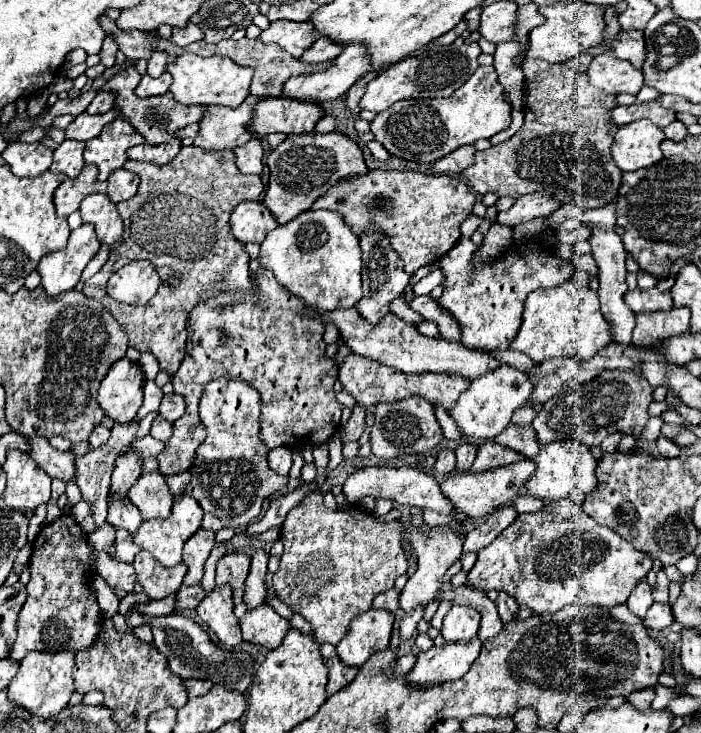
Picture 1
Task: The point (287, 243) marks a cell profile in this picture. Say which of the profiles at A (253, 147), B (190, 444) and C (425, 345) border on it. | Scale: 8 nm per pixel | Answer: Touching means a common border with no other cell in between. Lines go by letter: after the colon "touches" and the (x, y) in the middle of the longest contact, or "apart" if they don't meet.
A: apart
B: touches (288, 290)
C: touches (337, 309)

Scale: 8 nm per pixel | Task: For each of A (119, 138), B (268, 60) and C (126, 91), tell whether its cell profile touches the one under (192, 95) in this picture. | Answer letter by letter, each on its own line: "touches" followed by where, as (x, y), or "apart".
A: apart
B: touches (232, 61)
C: touches (185, 103)

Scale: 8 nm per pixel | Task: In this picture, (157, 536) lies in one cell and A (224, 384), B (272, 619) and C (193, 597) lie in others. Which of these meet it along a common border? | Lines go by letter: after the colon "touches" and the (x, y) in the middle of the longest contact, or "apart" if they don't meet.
A: touches (198, 505)
B: apart
C: apart

